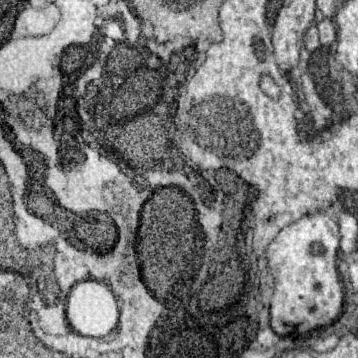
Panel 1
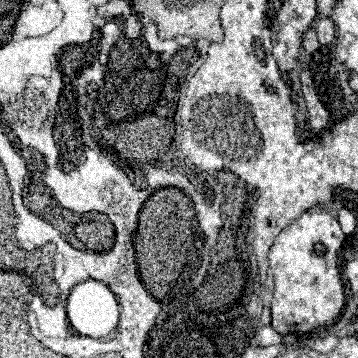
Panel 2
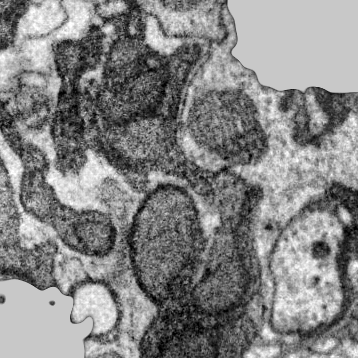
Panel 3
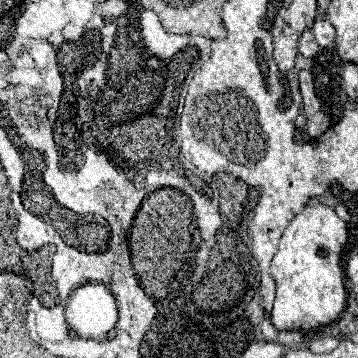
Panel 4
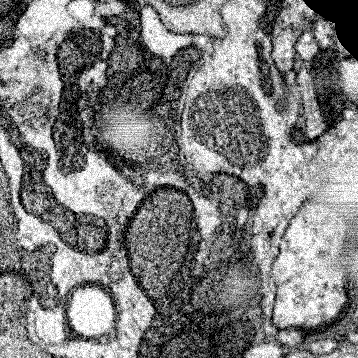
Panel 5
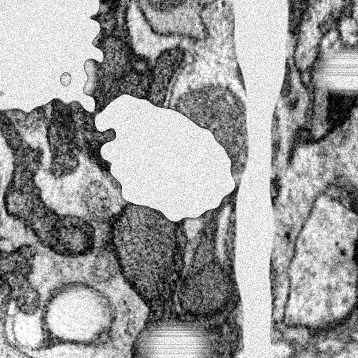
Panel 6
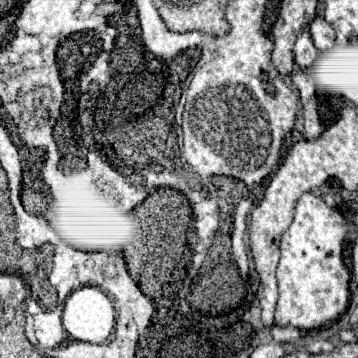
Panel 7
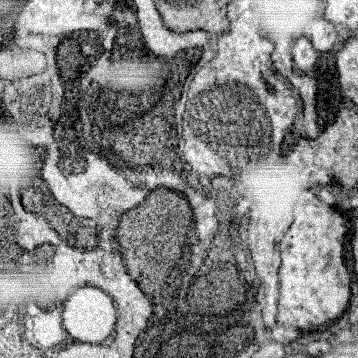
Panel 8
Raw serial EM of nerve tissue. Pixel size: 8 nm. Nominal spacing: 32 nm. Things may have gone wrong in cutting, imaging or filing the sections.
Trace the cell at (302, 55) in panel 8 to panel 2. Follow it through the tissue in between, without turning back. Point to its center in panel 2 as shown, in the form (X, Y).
(310, 42)

